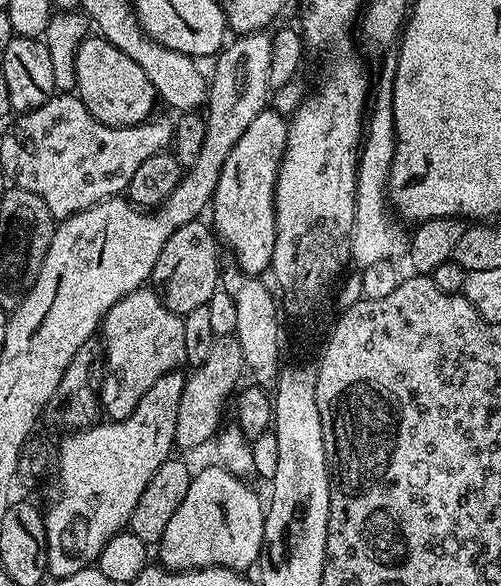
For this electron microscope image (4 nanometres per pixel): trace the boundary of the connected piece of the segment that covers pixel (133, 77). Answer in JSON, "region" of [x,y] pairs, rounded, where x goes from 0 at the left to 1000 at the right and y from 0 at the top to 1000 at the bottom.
{"region":[[[202,58],[174,60],[148,85],[152,113],[152,140],[148,150],[156,169],[172,177],[180,196],[218,218],[253,218],[285,212],[309,196],[311,159],[303,140],[295,140],[295,126],[248,92],[248,85],[232,85],[224,72],[216,72]]]}

